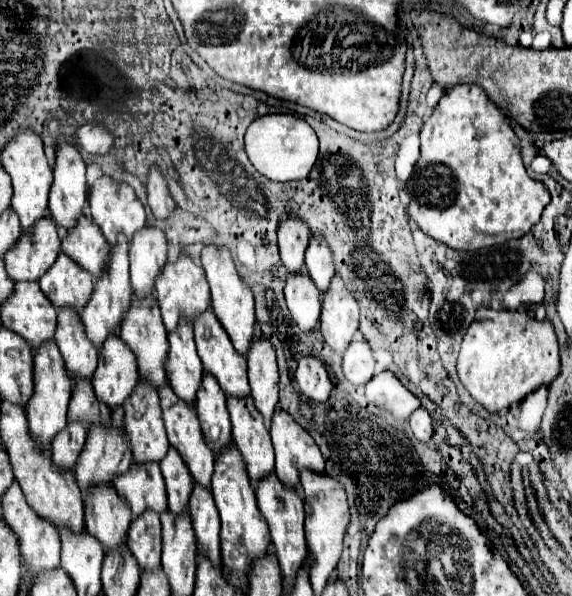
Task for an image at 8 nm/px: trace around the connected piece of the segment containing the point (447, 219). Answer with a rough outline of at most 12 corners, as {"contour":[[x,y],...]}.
{"contour":[[479,85],[421,129],[407,215],[459,251],[523,237],[551,201]]}

